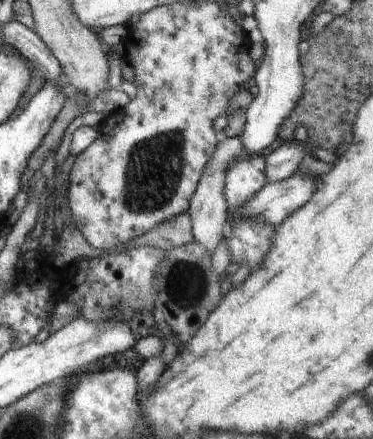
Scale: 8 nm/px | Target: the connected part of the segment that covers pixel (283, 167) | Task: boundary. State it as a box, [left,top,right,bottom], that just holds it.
[264,140,307,183]

